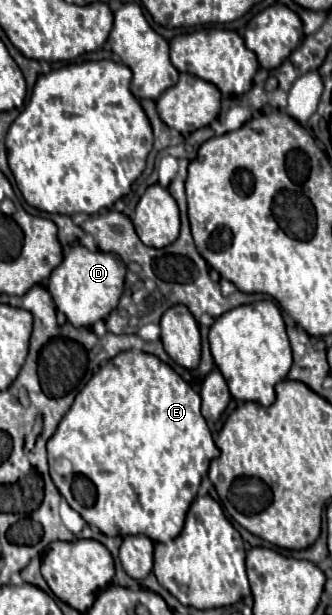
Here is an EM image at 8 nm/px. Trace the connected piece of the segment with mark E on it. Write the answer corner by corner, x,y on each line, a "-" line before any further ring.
142,351
118,353
102,365
48,441
50,477
90,527
98,527
108,537
146,535
154,543
180,535
188,507
214,457
218,457
218,447
200,413
200,395
170,365

